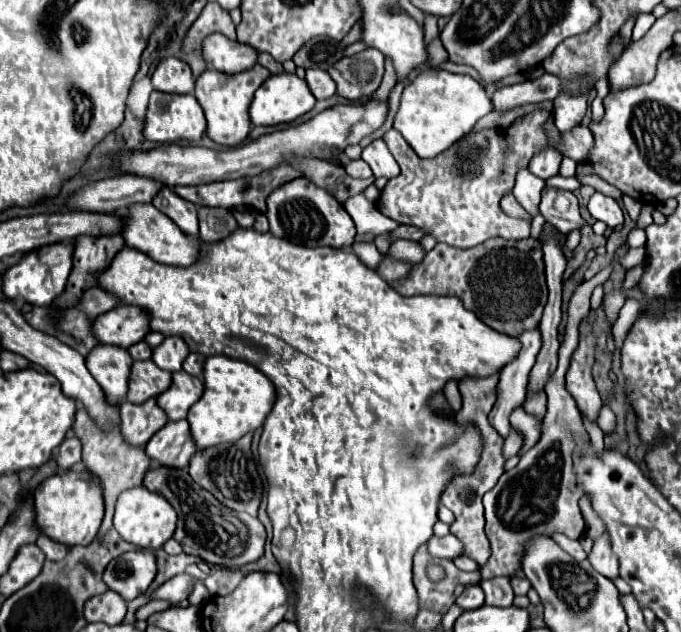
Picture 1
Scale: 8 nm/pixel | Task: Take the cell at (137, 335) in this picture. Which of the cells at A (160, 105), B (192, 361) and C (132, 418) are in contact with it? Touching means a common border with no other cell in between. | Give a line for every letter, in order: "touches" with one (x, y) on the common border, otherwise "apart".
A: apart
B: apart
C: apart

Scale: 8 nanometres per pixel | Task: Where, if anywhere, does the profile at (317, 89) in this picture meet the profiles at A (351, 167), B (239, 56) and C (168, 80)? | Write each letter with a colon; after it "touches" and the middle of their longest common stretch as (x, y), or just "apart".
A: apart
B: apart
C: apart

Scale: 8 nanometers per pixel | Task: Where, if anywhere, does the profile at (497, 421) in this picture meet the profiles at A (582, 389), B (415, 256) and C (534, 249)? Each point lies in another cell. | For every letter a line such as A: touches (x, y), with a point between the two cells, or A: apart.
A: apart
B: apart
C: touches (527, 330)

